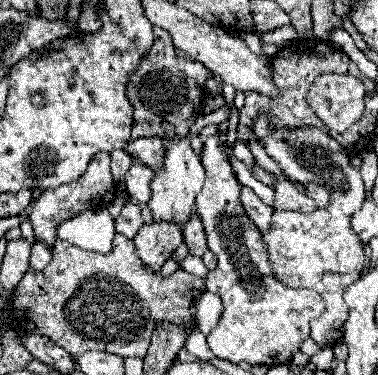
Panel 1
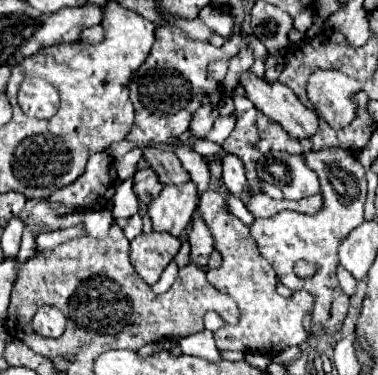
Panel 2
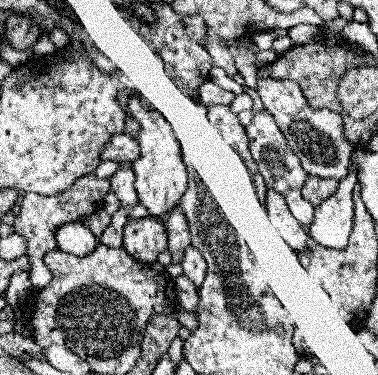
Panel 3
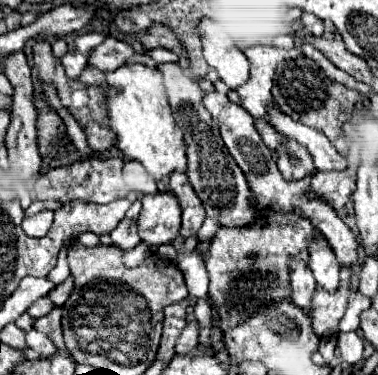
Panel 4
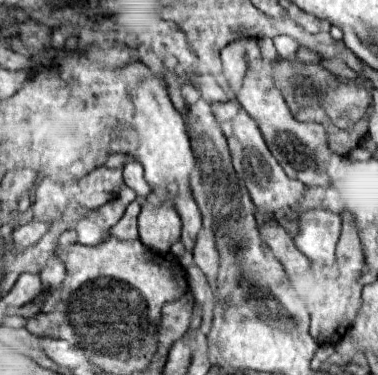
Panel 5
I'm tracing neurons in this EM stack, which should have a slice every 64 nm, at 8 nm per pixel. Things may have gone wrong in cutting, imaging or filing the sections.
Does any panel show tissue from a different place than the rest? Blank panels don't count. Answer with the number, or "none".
none

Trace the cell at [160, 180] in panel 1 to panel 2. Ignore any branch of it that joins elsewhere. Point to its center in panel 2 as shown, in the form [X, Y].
[171, 213]

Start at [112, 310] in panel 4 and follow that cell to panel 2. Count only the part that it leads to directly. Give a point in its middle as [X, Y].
[108, 307]

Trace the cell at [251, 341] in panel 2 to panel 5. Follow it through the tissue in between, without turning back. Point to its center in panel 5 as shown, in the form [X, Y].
[260, 325]

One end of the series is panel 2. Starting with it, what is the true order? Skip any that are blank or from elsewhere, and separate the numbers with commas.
2, 1, 3, 5, 4

